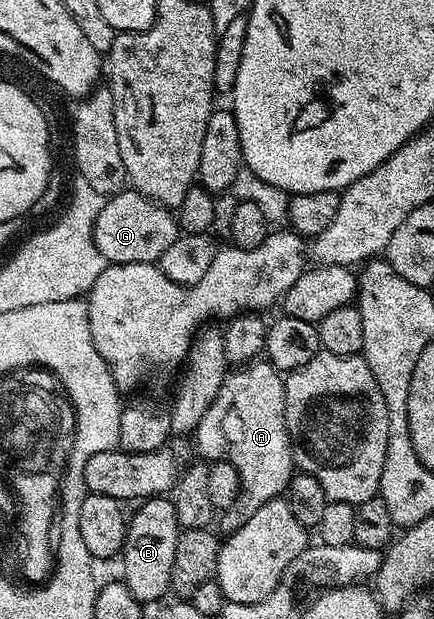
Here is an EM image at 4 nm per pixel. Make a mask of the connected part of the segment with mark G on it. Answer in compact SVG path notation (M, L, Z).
M124 189L110 196L104 202L101 213L97 213L97 221L93 229L93 237L99 252L107 258L108 264L112 263L154 263L158 264L161 253L173 245L173 241L181 234L179 220L168 208L160 203L153 202L141 192L134 189Z

